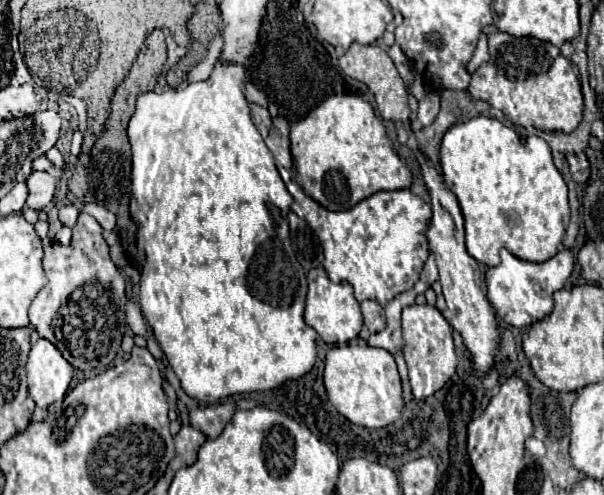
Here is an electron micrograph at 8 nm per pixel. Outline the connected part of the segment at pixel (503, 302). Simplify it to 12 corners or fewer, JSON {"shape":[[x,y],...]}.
{"shape":[[505,248],[487,268],[497,316],[527,328],[553,308],[575,256],[535,264]]}

